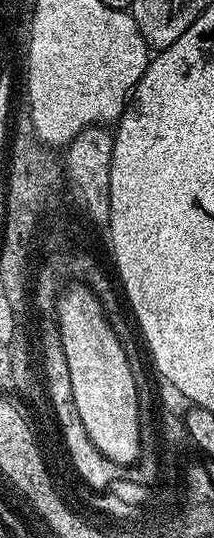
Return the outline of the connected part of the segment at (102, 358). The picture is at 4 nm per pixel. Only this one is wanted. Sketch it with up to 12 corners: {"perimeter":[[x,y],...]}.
{"perimeter":[[91,288],[59,295],[70,386],[105,461],[141,457],[126,353]]}

